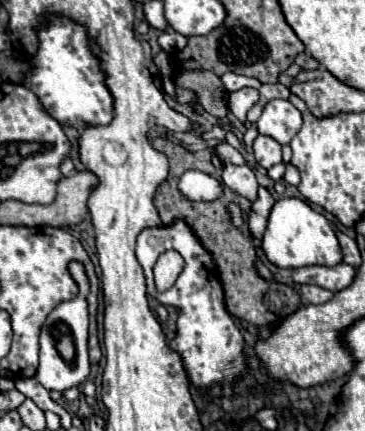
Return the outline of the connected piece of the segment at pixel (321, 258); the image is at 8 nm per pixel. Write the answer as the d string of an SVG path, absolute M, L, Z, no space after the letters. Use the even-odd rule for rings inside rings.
M279 198L275 202L261 246L269 262L273 262L279 268L337 266L343 262L343 252L331 222L299 198Z

